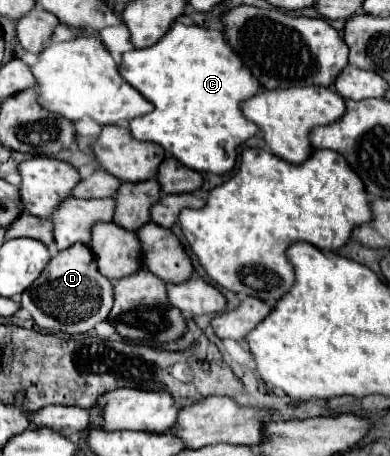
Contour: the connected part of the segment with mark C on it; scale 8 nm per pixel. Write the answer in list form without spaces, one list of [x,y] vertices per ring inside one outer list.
[[[174,22],[154,46],[126,52],[118,72],[154,104],[152,112],[128,122],[130,134],[136,140],[160,144],[166,154],[196,172],[230,172],[236,162],[236,148],[258,130],[242,116],[240,102],[254,96],[260,84],[250,70],[242,68],[220,30]]]

